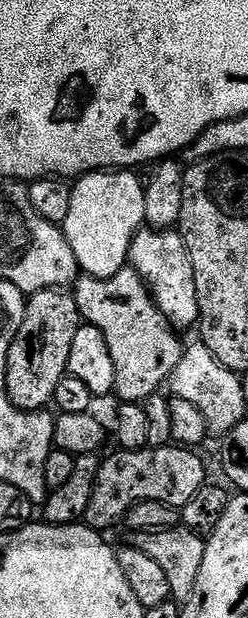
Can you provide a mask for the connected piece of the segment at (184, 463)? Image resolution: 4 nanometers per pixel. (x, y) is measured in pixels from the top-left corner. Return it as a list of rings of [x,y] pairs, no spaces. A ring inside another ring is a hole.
[[[166,447],[164,449],[127,449],[116,451],[102,460],[97,478],[95,491],[91,495],[91,504],[87,507],[84,524],[91,529],[106,531],[112,525],[120,526],[125,516],[145,501],[154,501],[170,505],[173,509],[181,510],[184,505],[191,503],[195,495],[205,484],[205,465],[192,449],[184,447]]]

